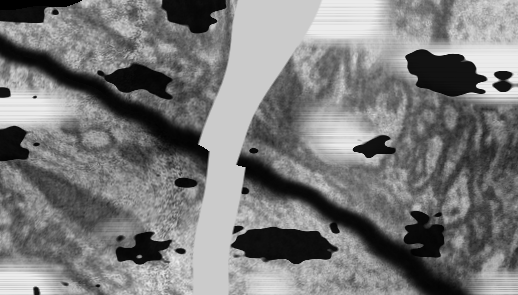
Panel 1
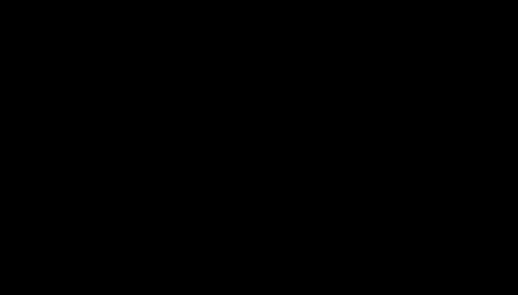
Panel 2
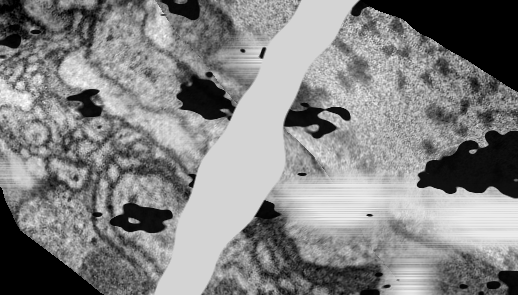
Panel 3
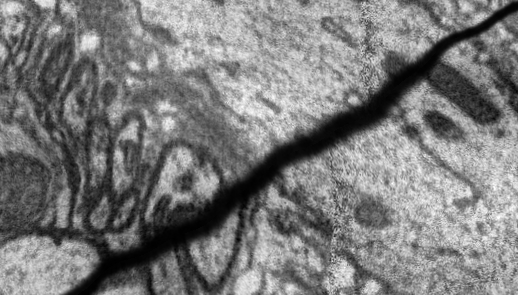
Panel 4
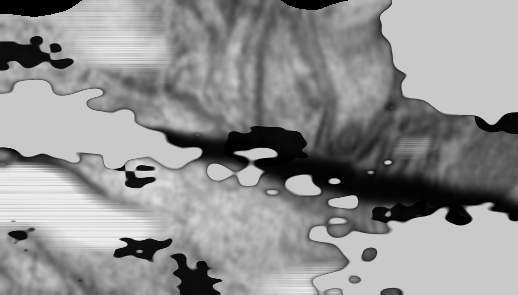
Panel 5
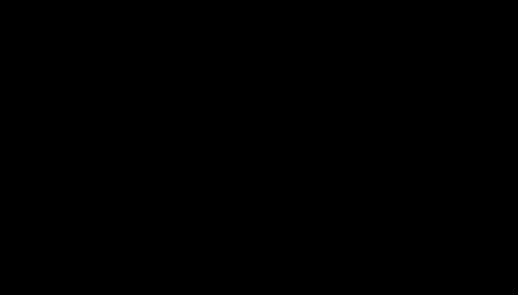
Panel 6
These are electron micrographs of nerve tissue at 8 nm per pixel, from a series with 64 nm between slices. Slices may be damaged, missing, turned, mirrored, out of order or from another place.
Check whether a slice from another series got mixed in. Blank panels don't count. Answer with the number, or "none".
3

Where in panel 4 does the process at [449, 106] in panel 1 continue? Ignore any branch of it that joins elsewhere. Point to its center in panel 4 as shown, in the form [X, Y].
[100, 216]

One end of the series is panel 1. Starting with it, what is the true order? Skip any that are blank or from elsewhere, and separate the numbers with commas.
1, 4, 5

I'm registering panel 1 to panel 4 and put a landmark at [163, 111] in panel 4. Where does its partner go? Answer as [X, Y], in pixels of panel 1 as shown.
[383, 211]

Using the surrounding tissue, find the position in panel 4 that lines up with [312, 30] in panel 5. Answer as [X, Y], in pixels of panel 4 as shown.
[180, 256]

